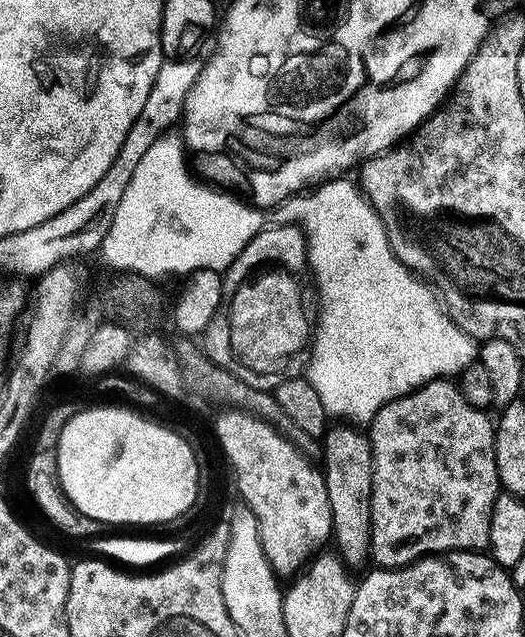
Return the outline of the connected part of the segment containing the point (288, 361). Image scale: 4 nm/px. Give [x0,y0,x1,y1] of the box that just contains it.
[228,261,312,378]

